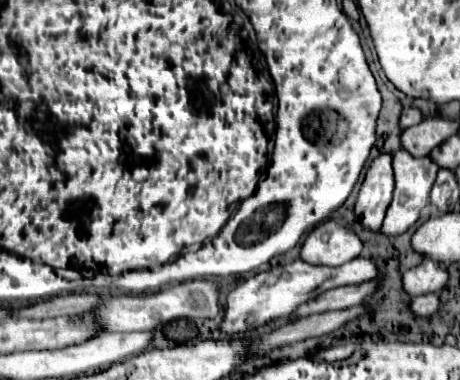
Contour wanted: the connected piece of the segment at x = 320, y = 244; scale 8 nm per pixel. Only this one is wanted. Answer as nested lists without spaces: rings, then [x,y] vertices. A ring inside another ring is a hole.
[[[328,220],[314,228],[302,244],[300,258],[314,266],[342,266],[362,252],[362,244],[344,224]]]

